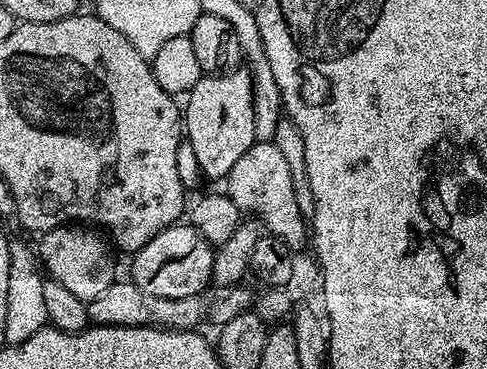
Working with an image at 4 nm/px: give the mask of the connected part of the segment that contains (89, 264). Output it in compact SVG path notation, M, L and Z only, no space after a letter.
M78 224L62 225L48 232L41 233L39 240L42 241L36 244L39 261L43 269L47 272L47 275L72 292L74 296L78 296L80 300L85 302L99 297L116 279L114 260L112 258L113 251L109 243L104 238L103 241L97 234L100 235L95 229L86 226Z

